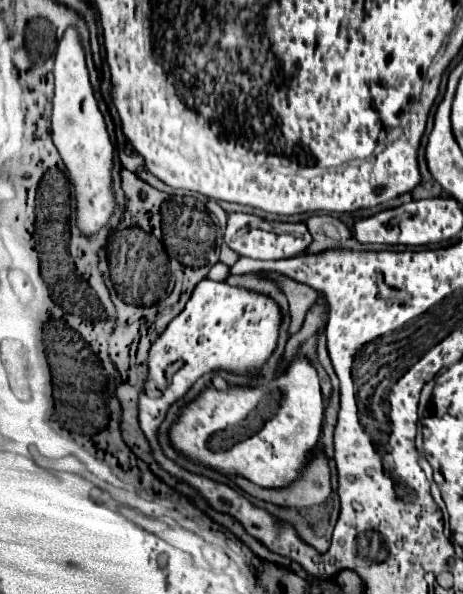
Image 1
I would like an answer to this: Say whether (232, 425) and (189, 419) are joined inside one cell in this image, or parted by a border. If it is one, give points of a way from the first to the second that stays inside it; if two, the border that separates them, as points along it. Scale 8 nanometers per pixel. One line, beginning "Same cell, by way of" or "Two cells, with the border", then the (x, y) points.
Same cell, by way of (220, 421), (208, 424), (194, 413)

